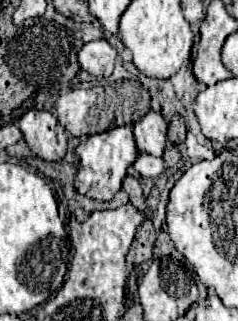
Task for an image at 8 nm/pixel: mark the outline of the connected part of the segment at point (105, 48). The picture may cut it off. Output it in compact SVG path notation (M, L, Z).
M94 40L80 48L78 64L94 78L108 78L114 70L116 50L106 40Z

